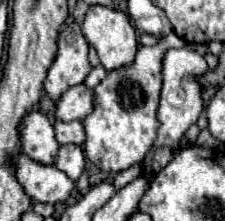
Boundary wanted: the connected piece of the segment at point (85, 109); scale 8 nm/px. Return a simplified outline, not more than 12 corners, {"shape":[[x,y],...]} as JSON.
{"shape":[[86,84],[72,86],[56,104],[62,122],[84,120],[96,108]]}

